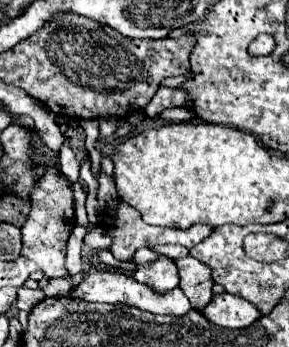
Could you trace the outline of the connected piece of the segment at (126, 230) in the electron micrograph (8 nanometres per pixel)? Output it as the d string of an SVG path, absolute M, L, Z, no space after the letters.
M119 200L115 214L103 212L101 224L103 224L103 228L111 234L111 240L113 240L113 242L111 242L111 252L113 252L113 256L115 256L117 260L131 260L131 258L135 256L135 252L137 252L139 248L143 248L143 246L153 248L153 246L163 246L163 244L181 244L181 246L193 248L195 244L199 244L203 238L207 238L207 236L213 232L213 228L211 228L211 226L205 226L205 224L195 224L195 226L191 226L191 228L187 228L187 230L171 230L171 228L149 226L149 224L145 224L145 222L141 220L139 212L137 212L133 206L129 206L127 202L123 202L123 200Z

